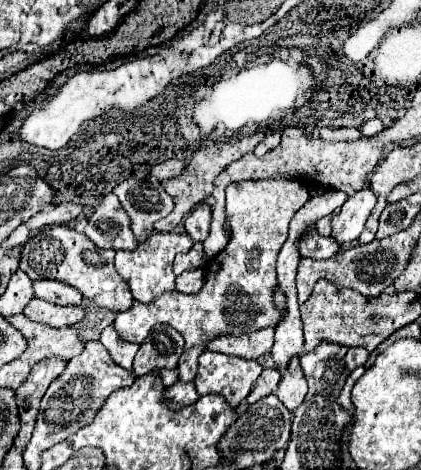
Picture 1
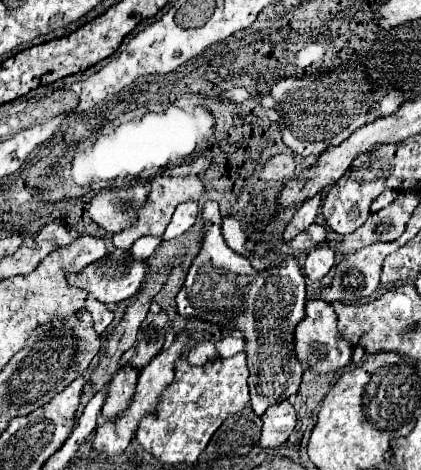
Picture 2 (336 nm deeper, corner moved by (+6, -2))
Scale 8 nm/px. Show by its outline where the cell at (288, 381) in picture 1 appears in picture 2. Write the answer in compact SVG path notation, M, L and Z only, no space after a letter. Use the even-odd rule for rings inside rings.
M280 402L270 406L262 416L262 434L260 434L260 448L278 448L286 444L288 436L296 426L296 412L290 402Z

